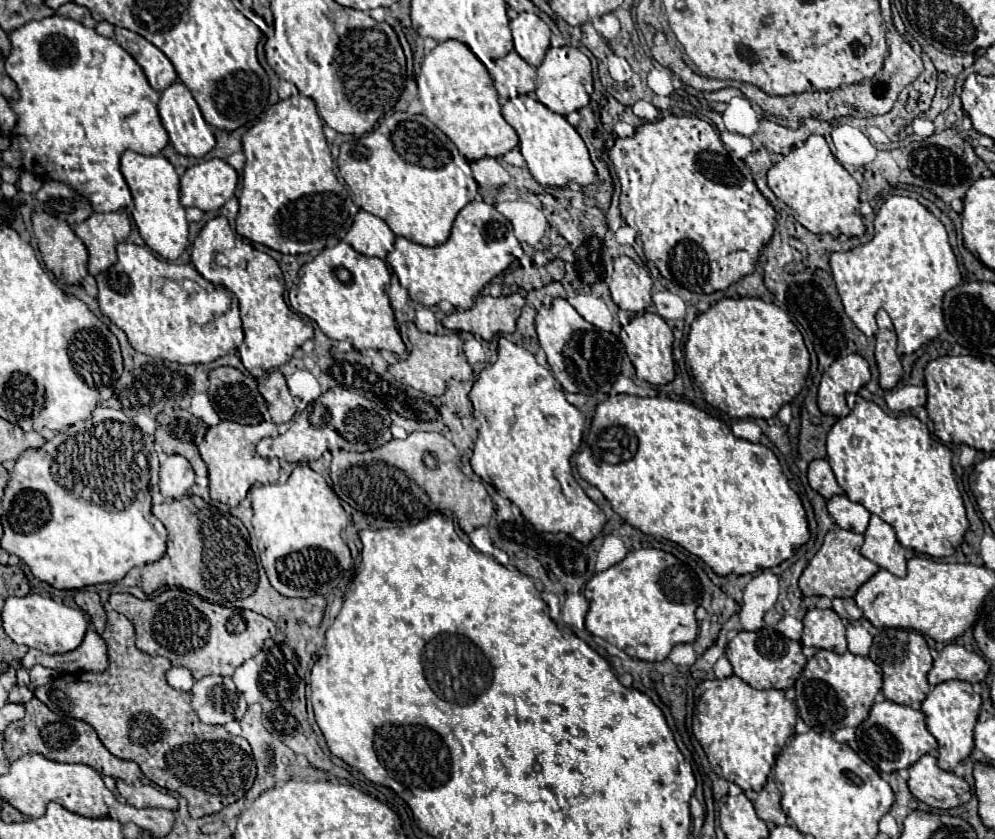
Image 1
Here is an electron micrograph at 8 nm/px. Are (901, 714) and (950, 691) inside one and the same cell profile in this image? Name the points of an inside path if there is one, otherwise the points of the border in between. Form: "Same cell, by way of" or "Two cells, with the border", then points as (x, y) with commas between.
Two cells, with the border (919, 708), (926, 716), (928, 731), (938, 740), (939, 747), (936, 755)

